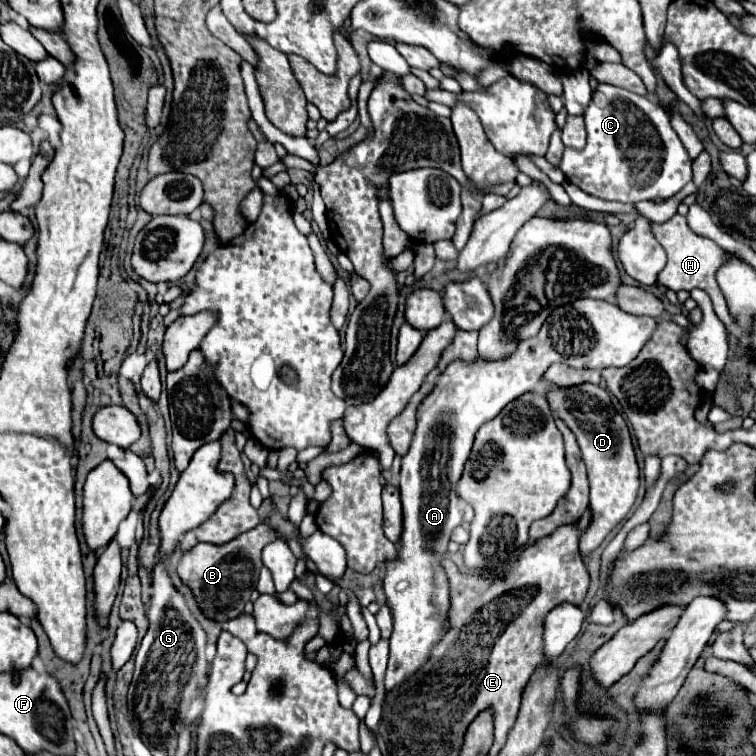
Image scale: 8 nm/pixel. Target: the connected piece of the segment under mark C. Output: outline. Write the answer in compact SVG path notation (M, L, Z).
M598 84L584 112L587 144L584 150L566 150L560 170L568 182L586 194L602 200L640 202L670 198L692 180L692 160L670 126L670 118L658 102L622 90L620 86Z

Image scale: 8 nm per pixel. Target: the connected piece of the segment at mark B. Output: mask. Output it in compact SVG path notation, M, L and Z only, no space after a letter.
M260 522L254 530L248 530L246 534L230 540L228 544L198 544L180 558L178 574L182 582L192 588L200 608L206 612L208 618L226 622L244 612L244 604L250 600L262 568L260 552L272 540L276 540L276 532L268 524Z

